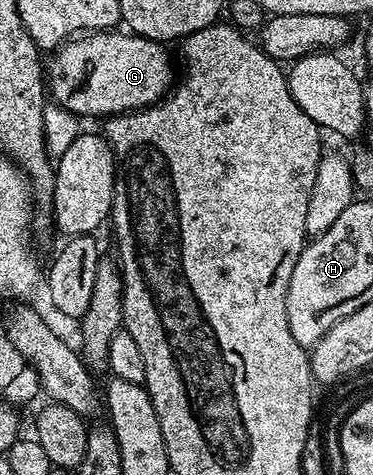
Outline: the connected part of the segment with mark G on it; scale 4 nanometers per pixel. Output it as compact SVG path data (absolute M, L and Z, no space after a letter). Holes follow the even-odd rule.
M93 31L70 39L47 61L47 89L52 100L78 118L108 119L156 105L174 84L173 65L160 41L128 31ZM85 81L85 89L77 89Z

